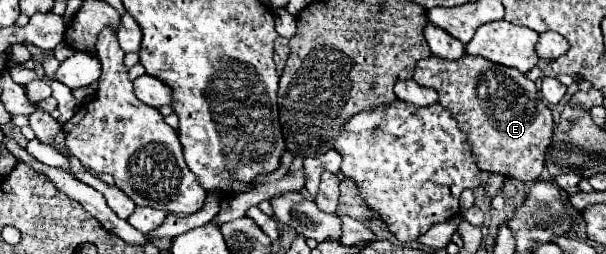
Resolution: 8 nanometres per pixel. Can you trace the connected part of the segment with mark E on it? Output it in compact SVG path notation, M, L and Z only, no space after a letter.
M433 55L417 63L413 79L437 91L439 103L451 111L459 127L469 135L473 155L483 171L525 183L539 179L545 149L553 137L553 115L543 103L537 85L521 71L473 55L463 55L459 61L445 61Z

